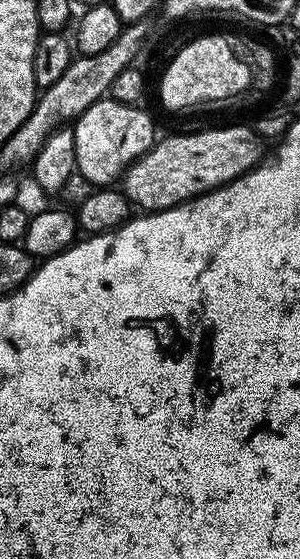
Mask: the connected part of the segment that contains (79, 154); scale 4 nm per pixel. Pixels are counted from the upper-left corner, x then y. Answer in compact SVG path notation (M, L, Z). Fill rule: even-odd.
M112 99L96 101L79 119L79 123L72 126L75 139L75 159L77 160L77 172L82 173L95 187L109 187L116 179L124 178L126 169L138 161L140 157L155 143L153 137L153 117L147 110L141 109L140 104L128 105Z

